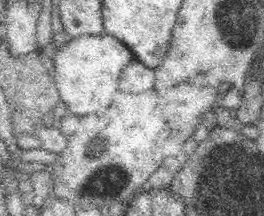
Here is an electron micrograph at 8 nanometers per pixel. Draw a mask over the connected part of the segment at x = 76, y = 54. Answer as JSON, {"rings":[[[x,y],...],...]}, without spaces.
{"rings":[[[83,35],[73,38],[71,43],[61,47],[53,56],[55,84],[59,88],[60,99],[75,115],[91,116],[105,111],[119,90],[123,69],[135,59],[135,52],[116,35]]]}

